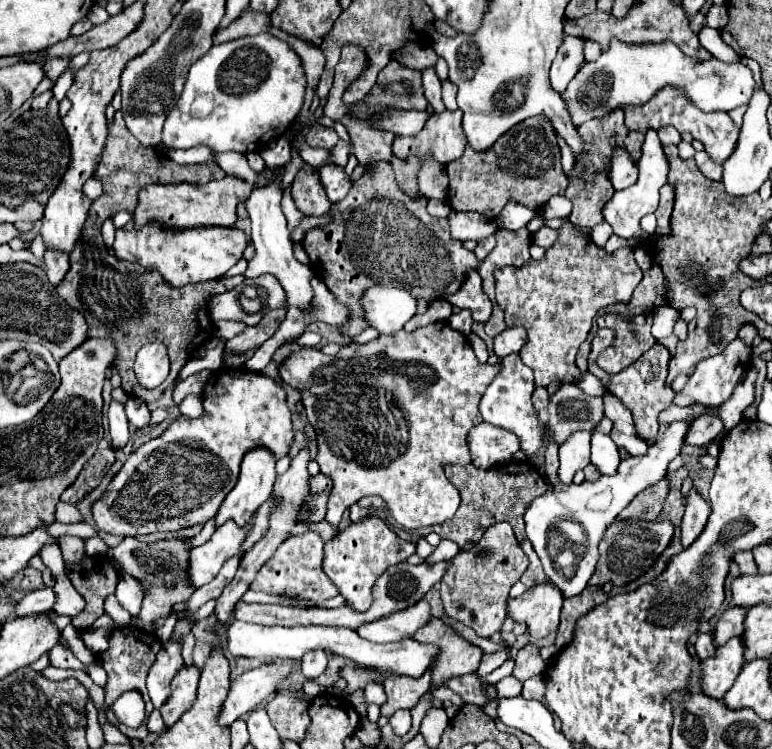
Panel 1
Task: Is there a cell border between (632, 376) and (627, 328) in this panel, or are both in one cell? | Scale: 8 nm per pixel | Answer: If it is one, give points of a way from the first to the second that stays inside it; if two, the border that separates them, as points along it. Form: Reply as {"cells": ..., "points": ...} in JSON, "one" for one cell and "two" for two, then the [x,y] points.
{"cells":"two","points":[[598,328],[614,329],[616,333],[613,345],[605,349],[598,358],[599,367],[608,374],[620,373],[623,369],[630,367],[656,342]]}

